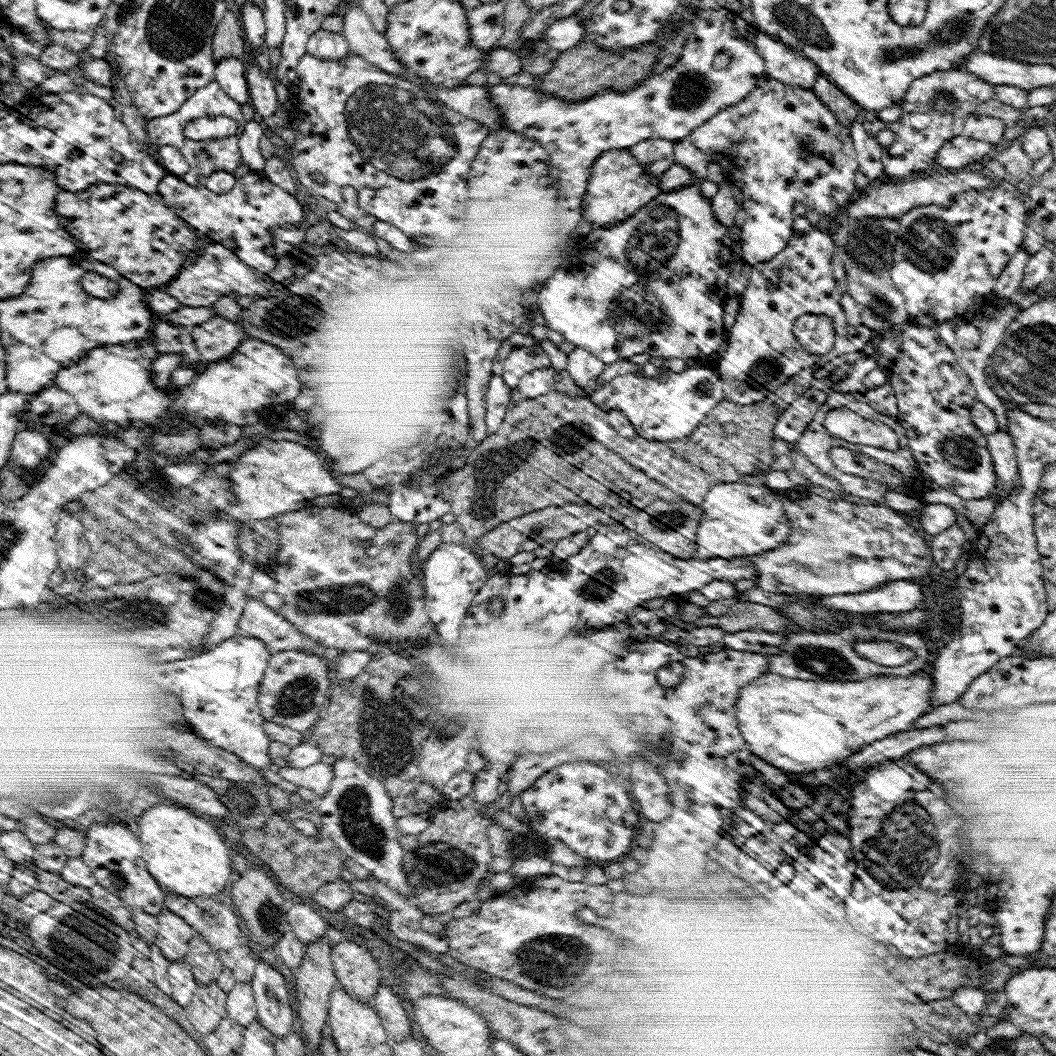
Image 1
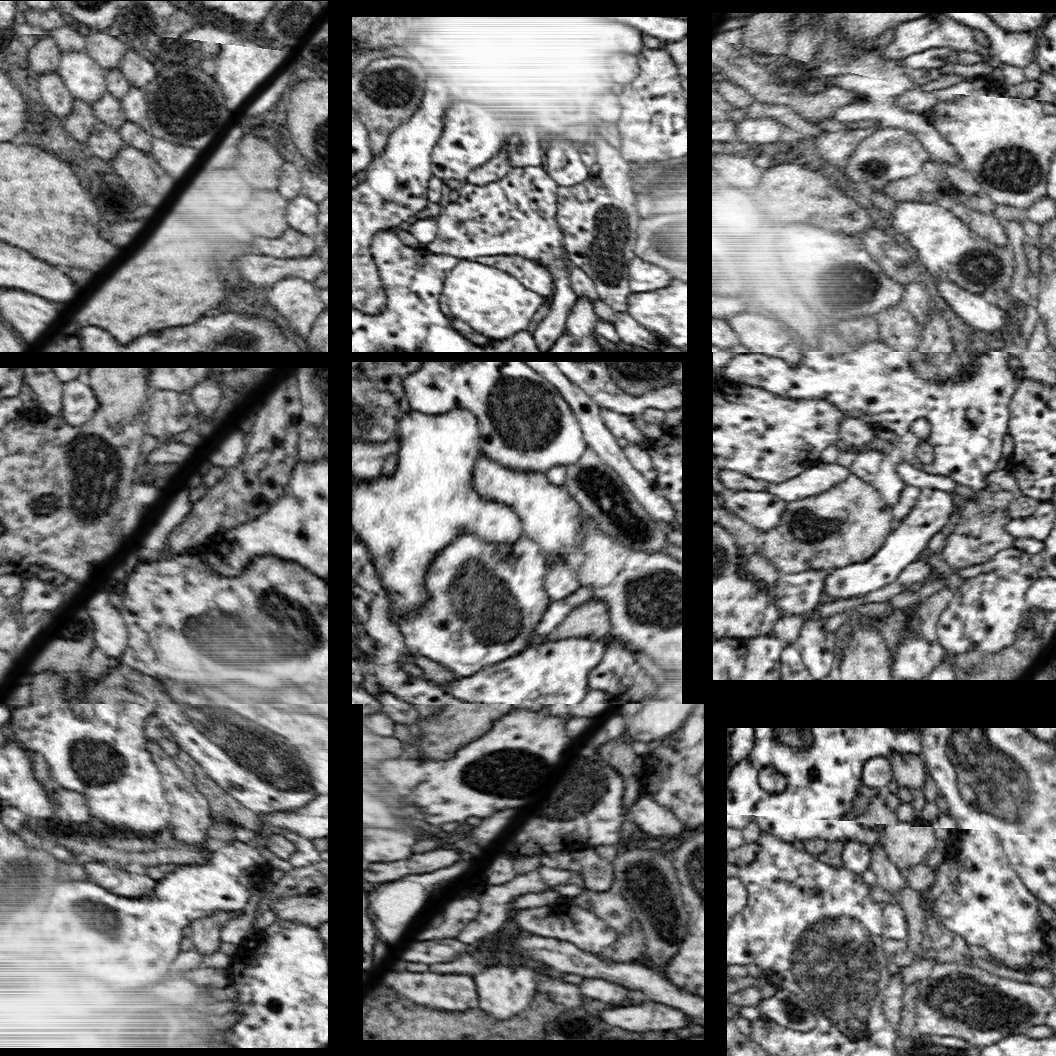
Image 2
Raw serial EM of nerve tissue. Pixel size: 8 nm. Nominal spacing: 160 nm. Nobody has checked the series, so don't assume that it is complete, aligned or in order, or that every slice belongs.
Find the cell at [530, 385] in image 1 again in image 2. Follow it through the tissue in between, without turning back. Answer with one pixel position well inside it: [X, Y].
[1049, 595]

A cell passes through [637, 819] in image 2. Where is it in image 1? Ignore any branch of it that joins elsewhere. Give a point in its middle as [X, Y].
[868, 150]

